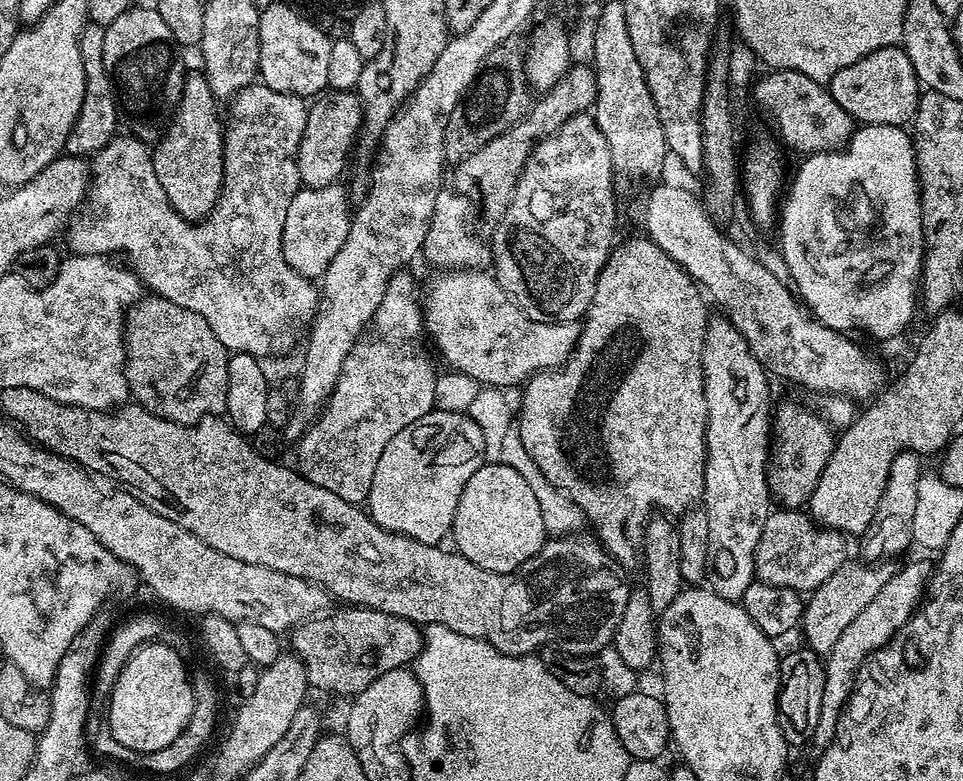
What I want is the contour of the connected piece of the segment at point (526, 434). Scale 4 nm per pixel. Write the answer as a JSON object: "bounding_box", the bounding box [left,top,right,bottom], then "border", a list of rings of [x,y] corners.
{"bounding_box":[518,238,710,566],"border":[[[641,238],[641,240],[628,240],[625,244],[617,243],[608,260],[604,263],[604,269],[596,280],[594,298],[590,302],[587,312],[582,317],[580,324],[580,337],[576,343],[576,350],[565,364],[557,368],[548,368],[545,372],[537,372],[523,385],[524,397],[518,406],[518,427],[522,446],[530,458],[534,458],[538,470],[546,474],[546,479],[562,494],[569,496],[582,510],[585,521],[591,526],[600,545],[616,559],[621,566],[629,566],[638,560],[644,542],[644,526],[648,523],[654,510],[664,514],[683,513],[691,509],[692,504],[701,499],[704,494],[704,435],[706,434],[706,422],[708,411],[706,410],[706,394],[704,393],[704,371],[700,365],[700,355],[704,349],[704,335],[710,309],[704,305],[706,296],[698,287],[695,280],[688,272],[667,256],[653,240]]]}

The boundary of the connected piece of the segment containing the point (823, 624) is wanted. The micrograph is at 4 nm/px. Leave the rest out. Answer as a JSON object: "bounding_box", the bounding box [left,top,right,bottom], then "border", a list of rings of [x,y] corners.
{"bounding_box":[802,562,894,654],"border":[[[845,562],[834,574],[830,574],[830,578],[826,578],[826,582],[813,588],[807,597],[804,605],[802,632],[804,628],[805,642],[820,654],[828,653],[834,646],[834,642],[838,642],[838,638],[842,638],[842,630],[846,630],[846,626],[850,626],[850,622],[854,622],[854,618],[858,618],[858,614],[862,614],[862,610],[866,610],[866,606],[870,606],[870,602],[876,597],[878,590],[882,590],[882,586],[886,586],[886,582],[892,577],[894,571],[893,565],[888,562],[859,563]]]}

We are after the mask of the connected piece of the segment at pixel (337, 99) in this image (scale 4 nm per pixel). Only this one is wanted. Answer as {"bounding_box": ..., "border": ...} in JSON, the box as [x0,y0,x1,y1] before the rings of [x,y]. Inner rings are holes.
{"bounding_box":[296,90,364,188],"border":[[[328,90],[317,95],[311,101],[308,117],[306,118],[306,130],[302,134],[302,142],[298,146],[296,161],[298,162],[298,174],[300,183],[305,188],[325,188],[337,183],[344,172],[344,163],[348,160],[348,151],[356,140],[356,135],[361,135],[364,123],[364,105],[361,104],[359,96],[355,91],[333,91]]]}

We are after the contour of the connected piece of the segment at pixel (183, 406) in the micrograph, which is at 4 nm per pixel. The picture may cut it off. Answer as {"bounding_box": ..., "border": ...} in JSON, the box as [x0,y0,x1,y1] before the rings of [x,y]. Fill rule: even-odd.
{"bounding_box":[124,294,228,424],"border":[[[155,294],[141,295],[126,312],[124,373],[128,375],[131,399],[139,407],[176,424],[197,424],[205,416],[220,416],[228,410],[228,349],[218,342],[214,330],[194,310],[186,310]]]}

